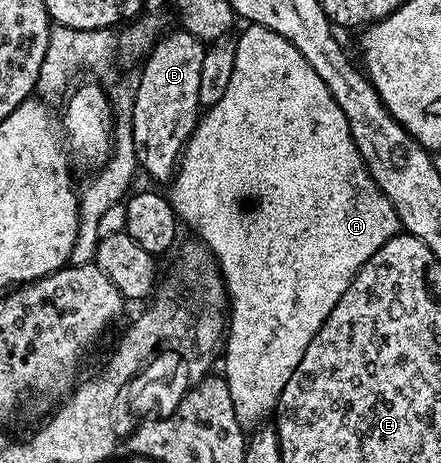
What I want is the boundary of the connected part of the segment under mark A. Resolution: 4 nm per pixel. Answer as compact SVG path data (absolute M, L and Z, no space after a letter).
M248 24L243 28L245 30L241 32L240 39L236 38L234 42L236 55L230 84L227 85L222 98L201 113L194 132L184 145L178 169L170 182L170 201L177 219L200 233L199 241L211 251L218 273L223 279L227 301L230 303L230 321L226 326L226 341L222 346L222 377L230 388L230 401L234 404L234 416L238 424L245 428L256 428L267 423L275 415L282 388L286 388L290 376L294 376L294 368L298 368L302 356L306 356L306 348L310 348L310 340L314 340L326 316L334 312L334 304L342 300L342 292L350 288L354 276L364 267L366 260L370 260L370 256L374 256L374 252L378 252L378 248L382 248L386 240L401 233L402 227L398 220L398 212L394 212L394 204L390 204L390 200L368 175L362 156L350 136L350 124L346 116L342 116L342 108L338 108L334 96L330 96L330 88L322 84L322 76L318 76L318 72L310 68L306 56L302 56L302 52L298 52L298 48L294 48L294 44L290 44L288 38L278 36L278 32L265 26Z

